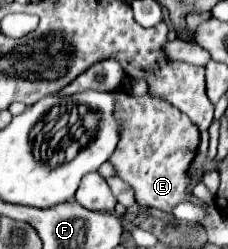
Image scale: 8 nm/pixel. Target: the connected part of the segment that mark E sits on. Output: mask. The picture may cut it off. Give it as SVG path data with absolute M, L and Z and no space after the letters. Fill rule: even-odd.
M116 88L114 98L114 116L120 124L120 142L110 156L110 164L114 166L116 176L134 190L138 206L172 212L178 202L192 200L192 196L186 194L186 170L196 156L200 140L198 128L176 106L162 98L158 100L152 94L132 96L124 88Z

